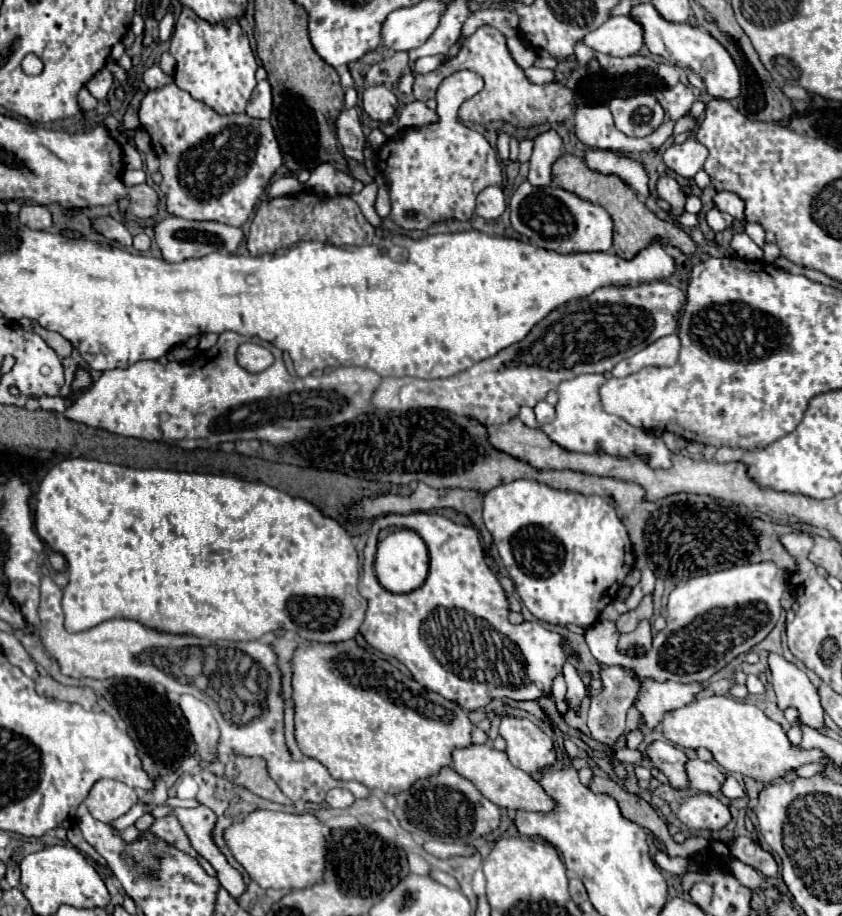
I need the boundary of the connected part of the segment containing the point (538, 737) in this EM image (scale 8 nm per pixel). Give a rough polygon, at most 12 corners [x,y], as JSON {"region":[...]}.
{"region":[[528,718],[498,726],[510,762],[540,772],[556,762],[552,740]]}

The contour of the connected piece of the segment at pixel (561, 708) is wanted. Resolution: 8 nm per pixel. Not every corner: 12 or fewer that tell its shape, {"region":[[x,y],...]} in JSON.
{"region":[[563,675],[552,683],[552,696],[561,716],[569,710],[565,703],[567,691]]}

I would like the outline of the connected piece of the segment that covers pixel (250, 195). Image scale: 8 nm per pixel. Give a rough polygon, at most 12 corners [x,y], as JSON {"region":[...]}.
{"region":[[174,82],[140,124],[174,216],[242,226],[282,166],[270,122]]}

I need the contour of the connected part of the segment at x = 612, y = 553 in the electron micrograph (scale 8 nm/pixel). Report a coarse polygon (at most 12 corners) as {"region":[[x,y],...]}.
{"region":[[484,494],[522,604],[592,626],[634,566],[602,496]]}

